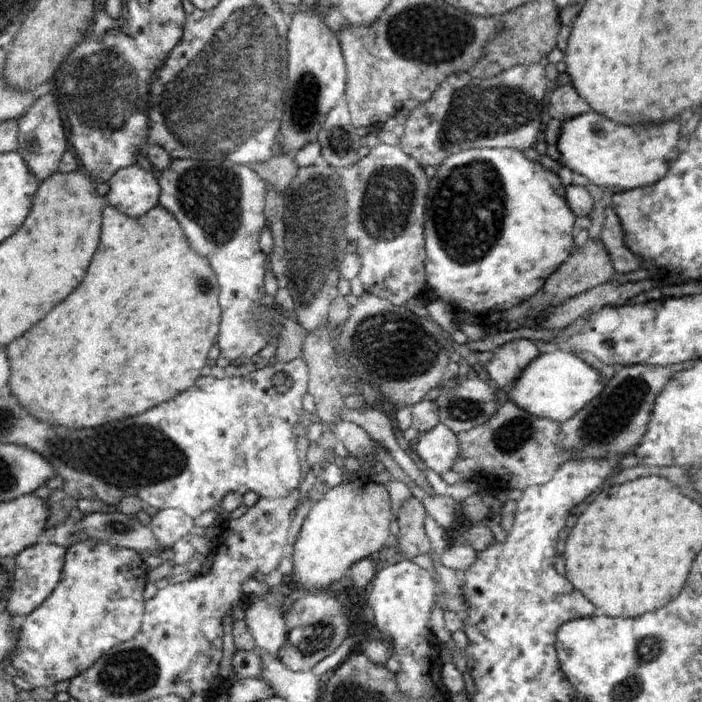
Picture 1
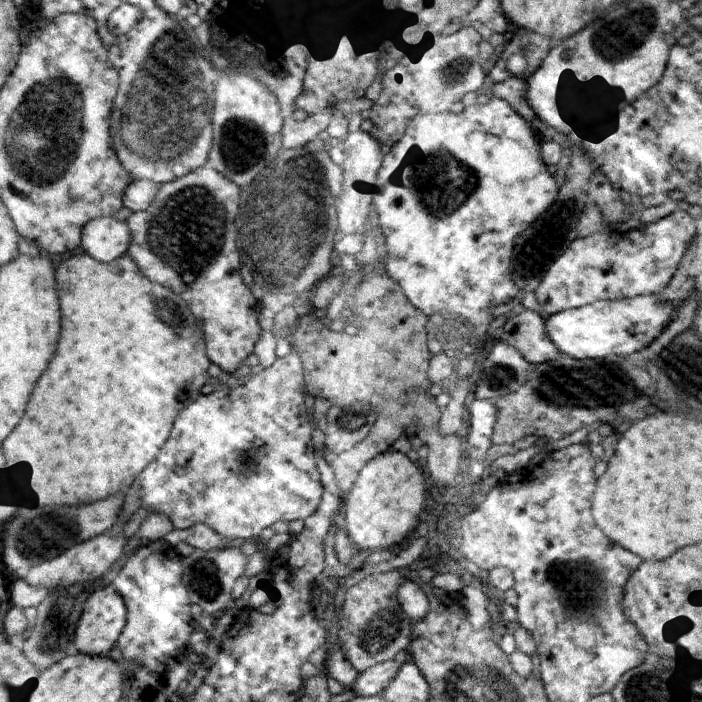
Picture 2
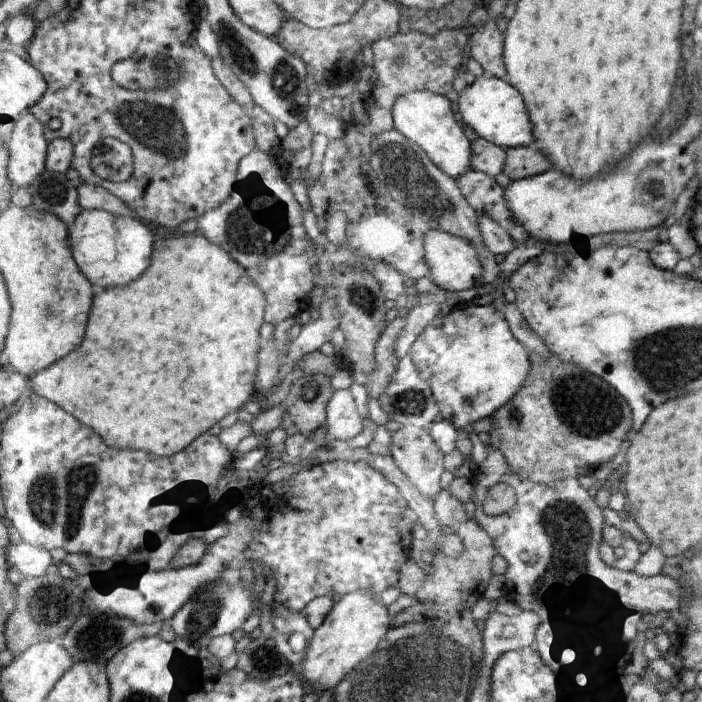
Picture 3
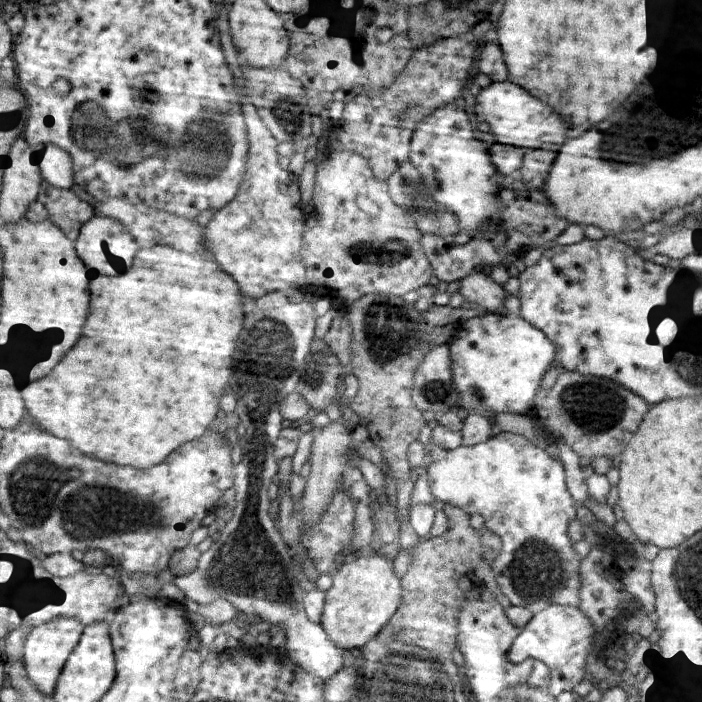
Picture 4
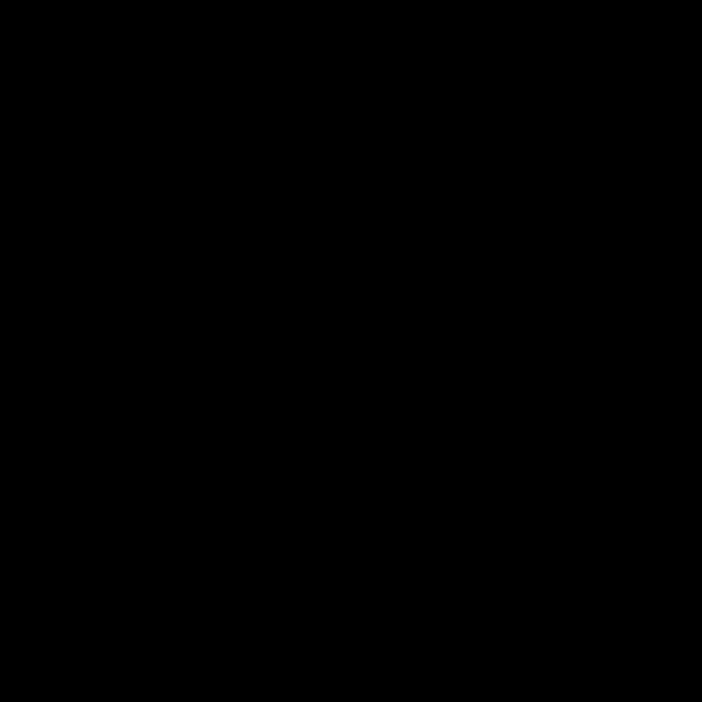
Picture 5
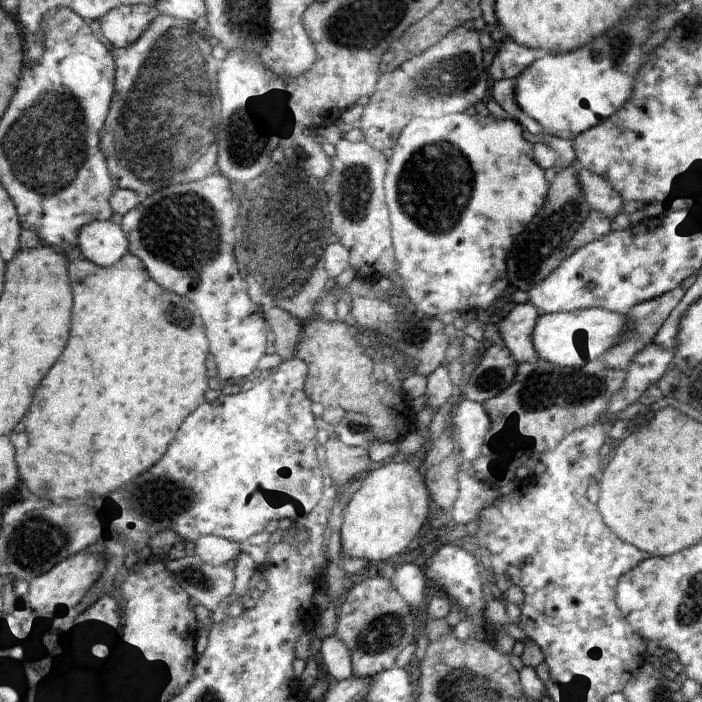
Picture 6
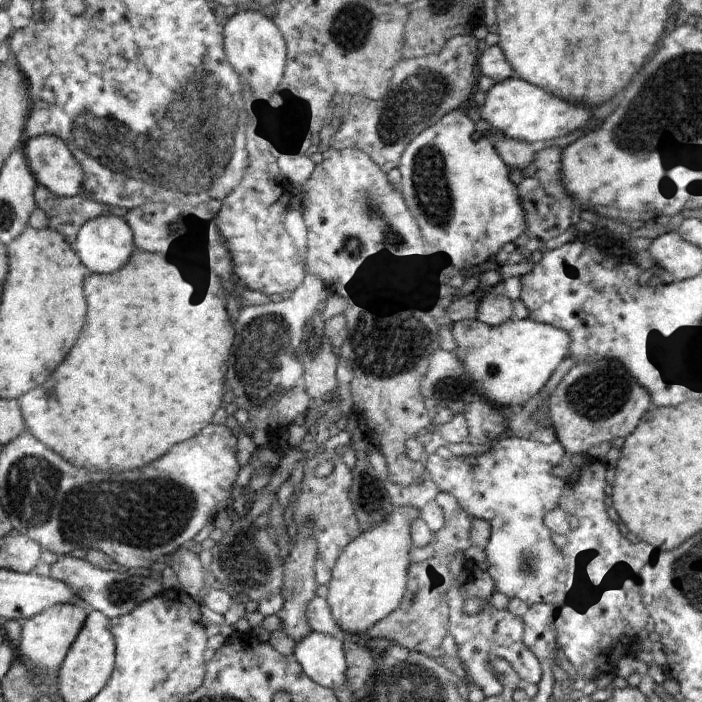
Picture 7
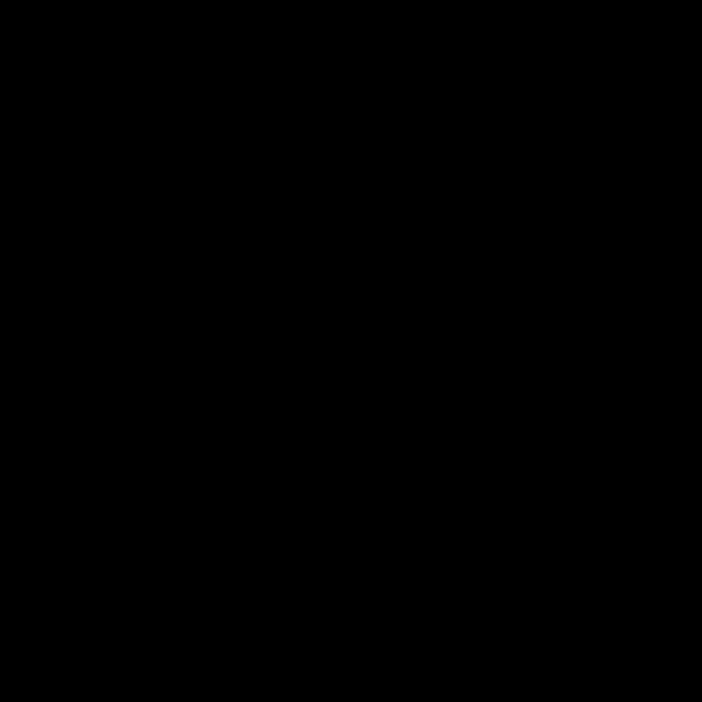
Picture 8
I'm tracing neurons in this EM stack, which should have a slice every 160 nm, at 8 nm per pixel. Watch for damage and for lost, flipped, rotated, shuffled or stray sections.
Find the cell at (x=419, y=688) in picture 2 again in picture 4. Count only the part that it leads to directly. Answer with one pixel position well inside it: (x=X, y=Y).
(x=250, y=566)

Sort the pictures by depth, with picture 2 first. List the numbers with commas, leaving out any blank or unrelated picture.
2, 6, 1, 7, 4, 3

